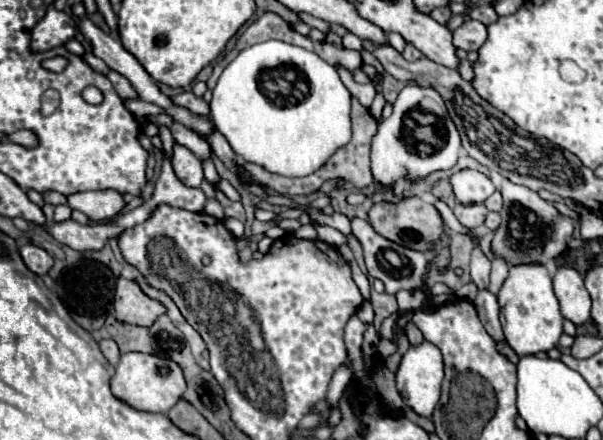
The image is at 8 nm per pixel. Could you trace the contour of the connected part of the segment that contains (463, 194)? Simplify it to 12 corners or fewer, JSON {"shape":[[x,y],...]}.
{"shape":[[461,169],[451,179],[457,201],[483,203],[495,191],[481,171]]}

